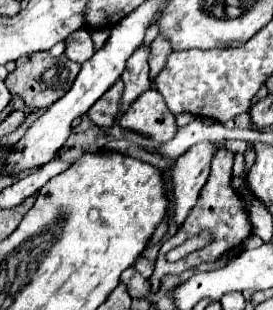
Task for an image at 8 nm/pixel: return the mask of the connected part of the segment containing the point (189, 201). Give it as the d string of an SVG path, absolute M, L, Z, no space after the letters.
M200 142L176 160L172 170L174 190L174 224L180 226L188 212L194 208L202 186L210 174L210 160L214 156L216 142Z

